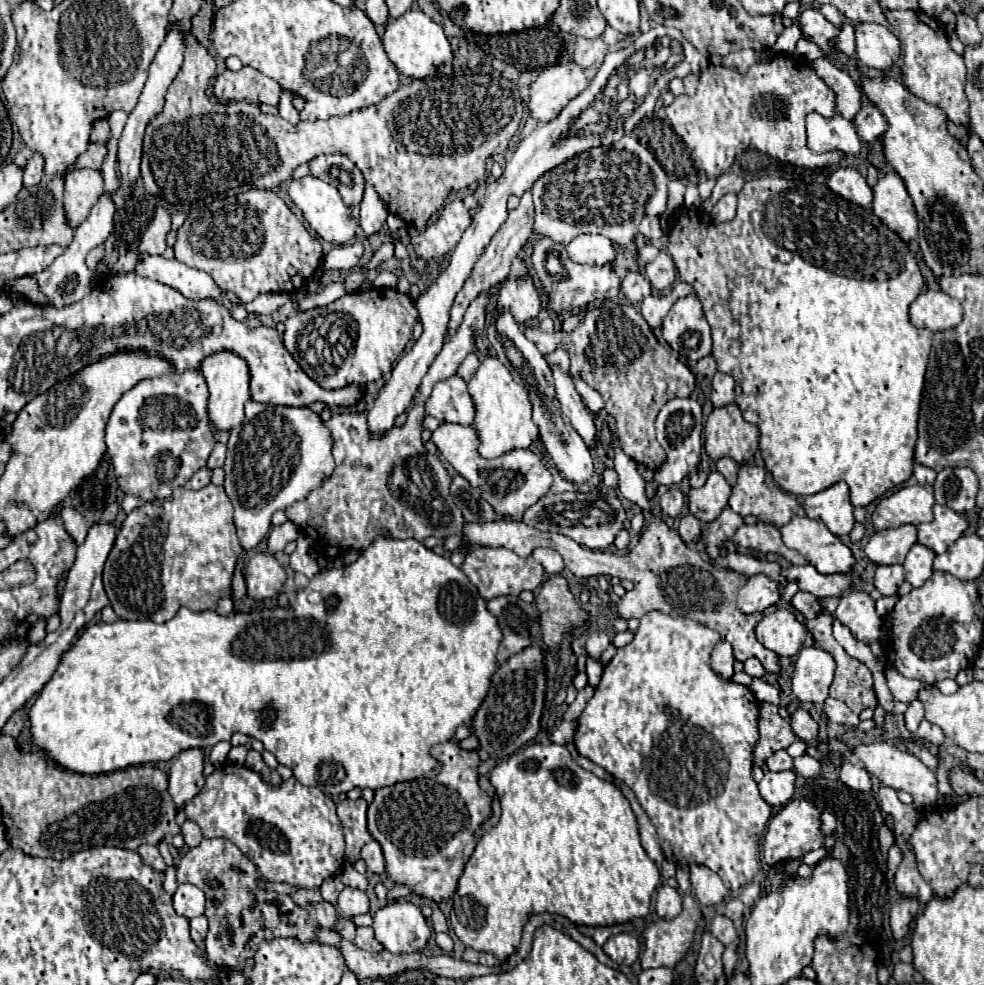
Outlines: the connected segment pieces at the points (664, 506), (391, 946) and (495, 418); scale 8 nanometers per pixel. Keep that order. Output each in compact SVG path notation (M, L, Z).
M670 486L668 492L664 492L658 500L658 506L660 510L670 516L670 518L678 518L682 514L682 508L684 508L684 494L680 492L678 486Z
M392 902L374 914L374 934L384 950L392 954L420 952L432 930L420 908L412 902Z
M486 356L478 366L474 378L468 382L468 392L474 400L474 426L480 438L478 452L482 458L498 458L516 448L528 448L538 440L538 428L532 422L532 404L528 394L512 380L512 374L500 360Z

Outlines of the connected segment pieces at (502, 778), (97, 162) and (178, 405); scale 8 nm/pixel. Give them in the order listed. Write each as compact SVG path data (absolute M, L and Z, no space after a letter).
M532 744L532 746L524 748L522 752L502 760L492 770L490 782L492 782L492 786L496 788L496 792L500 796L502 816L500 816L500 822L494 828L490 828L486 834L482 834L480 842L476 844L474 854L466 862L464 874L460 878L460 884L458 884L458 892L454 896L454 910L452 910L452 922L450 924L452 924L454 932L456 932L456 936L464 942L464 946L470 946L470 948L482 950L482 952L490 952L498 960L506 960L508 956L512 956L516 952L516 948L520 944L522 928L528 922L530 914L550 912L550 914L566 916L574 924L614 926L614 924L626 924L626 922L630 922L634 918L644 918L650 912L650 896L656 890L656 886L660 884L660 872L658 872L656 864L648 858L648 854L644 852L644 848L640 844L636 816L634 816L626 796L620 792L618 786L614 786L612 782L602 780L596 774L592 774L592 772L584 770L582 766L578 766L578 762L572 758L568 748L558 746L558 744Z
M90 142L88 150L76 160L76 166L72 170L76 170L76 168L96 168L96 170L100 170L106 154L108 154L108 150L106 150L104 142Z
M188 370L182 374L172 372L160 378L142 380L118 400L106 426L106 446L118 484L126 494L132 492L134 496L140 496L146 502L156 498L168 498L176 486L184 486L184 482L206 464L206 458L210 456L216 444L212 428L208 424L206 404L208 404L208 386L204 384L200 370Z

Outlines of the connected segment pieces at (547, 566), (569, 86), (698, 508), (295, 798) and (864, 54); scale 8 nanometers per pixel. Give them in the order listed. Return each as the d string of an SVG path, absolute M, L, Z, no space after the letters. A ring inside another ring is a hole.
M536 548L532 552L534 560L542 564L542 568L548 572L548 574L560 574L564 570L564 560L562 556L554 550L554 548Z
M562 62L556 66L548 66L540 70L538 78L530 84L530 100L528 100L528 112L538 122L548 122L560 114L560 110L568 104L568 100L576 98L584 88L588 86L588 78L584 70L576 62Z
M712 472L702 488L690 488L688 492L688 510L700 522L712 522L720 516L720 512L728 506L732 488L720 476L720 472Z
M234 764L234 768L218 768L206 778L204 788L190 802L186 802L184 812L202 828L204 838L224 836L232 840L248 858L254 860L266 880L298 886L300 890L292 894L296 904L320 900L320 884L328 876L334 876L344 862L344 834L336 816L336 804L318 788L302 786L296 778L288 778L280 786L272 786L264 782L258 772L246 766Z
M860 22L854 26L856 36L856 56L862 64L888 72L896 58L900 56L898 38L880 24Z

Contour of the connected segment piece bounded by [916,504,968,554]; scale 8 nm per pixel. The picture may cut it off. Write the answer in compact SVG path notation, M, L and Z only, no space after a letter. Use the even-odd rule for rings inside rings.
M934 504L932 512L934 512L932 522L916 526L918 542L928 546L934 554L944 554L946 548L964 534L964 530L968 528L968 522L964 514L954 512L952 508L944 508L940 504Z

